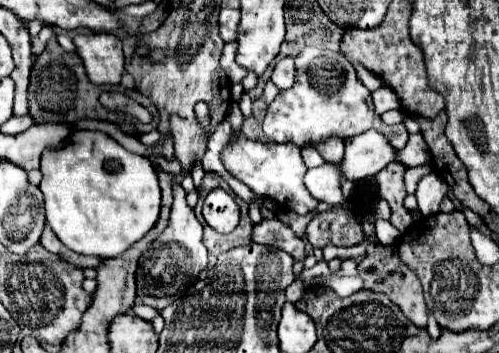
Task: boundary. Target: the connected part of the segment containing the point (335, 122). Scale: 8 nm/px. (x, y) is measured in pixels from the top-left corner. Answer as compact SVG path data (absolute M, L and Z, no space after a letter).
M305 46L295 58L295 68L295 84L289 90L281 90L267 108L263 132L269 142L291 142L299 148L305 148L327 138L345 140L375 128L383 132L395 148L403 148L407 144L409 134L403 124L385 126L373 112L371 94L357 78L355 68L345 54L317 46Z

